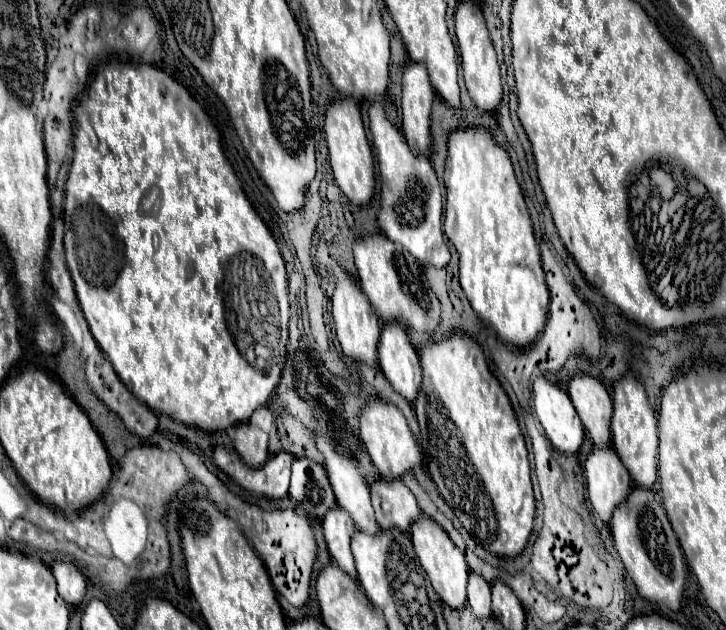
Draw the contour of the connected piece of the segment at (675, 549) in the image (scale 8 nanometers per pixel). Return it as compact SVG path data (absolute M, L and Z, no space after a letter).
M634 489L614 511L610 531L614 537L614 547L640 597L676 611L680 607L680 597L686 583L686 563L666 511L654 499L654 493L650 489Z

